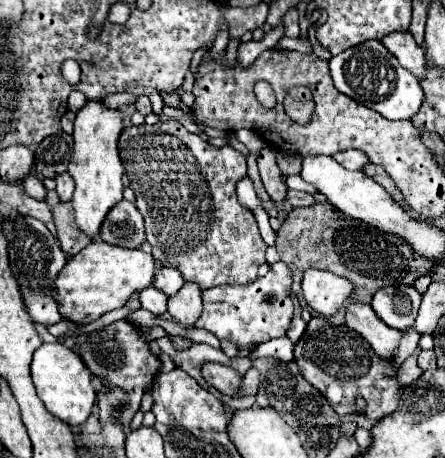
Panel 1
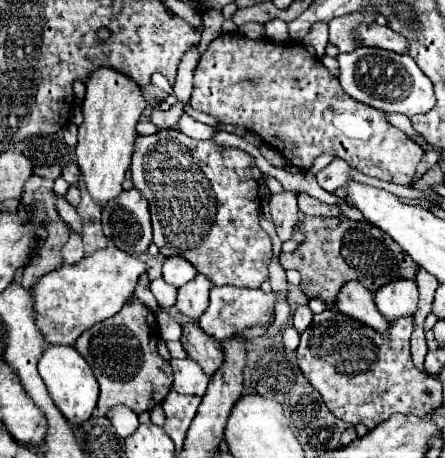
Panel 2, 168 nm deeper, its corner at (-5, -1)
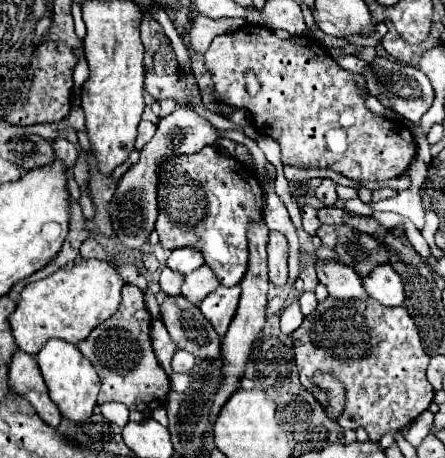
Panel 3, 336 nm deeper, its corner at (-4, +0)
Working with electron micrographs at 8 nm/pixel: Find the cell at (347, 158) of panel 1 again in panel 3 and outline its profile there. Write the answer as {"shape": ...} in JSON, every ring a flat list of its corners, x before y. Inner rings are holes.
{"shape":[[324,179,322,183,320,183,320,187,316,189,316,193,314,193,314,197,318,199,318,201,322,201,326,207,332,207,334,203,336,203,336,185,334,185,334,181,330,181,330,179]]}

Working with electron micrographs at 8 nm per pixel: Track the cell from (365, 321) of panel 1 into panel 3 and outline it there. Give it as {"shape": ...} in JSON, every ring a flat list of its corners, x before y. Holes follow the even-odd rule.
{"shape":[[316,259,314,261,318,281,328,287,328,293,336,299,368,299,362,279,348,265,340,265,334,259]]}

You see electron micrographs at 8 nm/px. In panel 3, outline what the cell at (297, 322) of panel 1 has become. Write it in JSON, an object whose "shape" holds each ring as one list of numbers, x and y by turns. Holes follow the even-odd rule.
{"shape":[[304,291,302,295,300,295,300,305,302,305,302,313,304,315,308,315,308,313,312,313,314,309,316,309,316,295,314,295,314,291]]}

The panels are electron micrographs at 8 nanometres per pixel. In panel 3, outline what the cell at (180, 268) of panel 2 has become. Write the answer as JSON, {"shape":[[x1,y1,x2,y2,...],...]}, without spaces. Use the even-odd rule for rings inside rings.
{"shape":[[180,247,180,249,174,249,166,261,166,265,182,275,186,273,192,273,196,271,200,265,204,265,204,257,198,249,192,249,192,247]]}

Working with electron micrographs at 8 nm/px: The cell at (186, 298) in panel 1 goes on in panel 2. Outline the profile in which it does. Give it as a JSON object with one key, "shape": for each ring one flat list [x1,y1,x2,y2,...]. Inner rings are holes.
{"shape":[[197,274,191,282,179,288,175,308,183,312,191,322,197,322,209,306,209,290,211,282,203,274]]}

